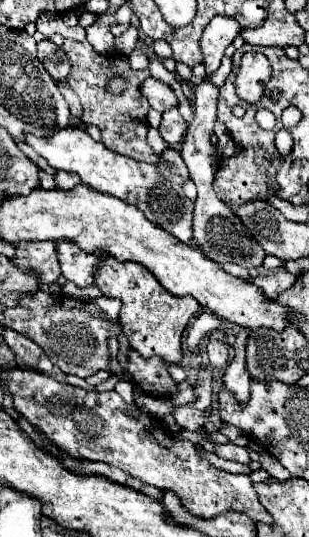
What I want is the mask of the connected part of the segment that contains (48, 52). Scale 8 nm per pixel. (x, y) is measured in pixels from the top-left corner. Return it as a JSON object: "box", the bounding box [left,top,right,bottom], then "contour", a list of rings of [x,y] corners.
{"box":[37,39,70,81],"contour":[[[49,39],[37,43],[37,57],[54,81],[64,81],[66,75],[70,75],[70,61],[66,59],[66,53]]]}

